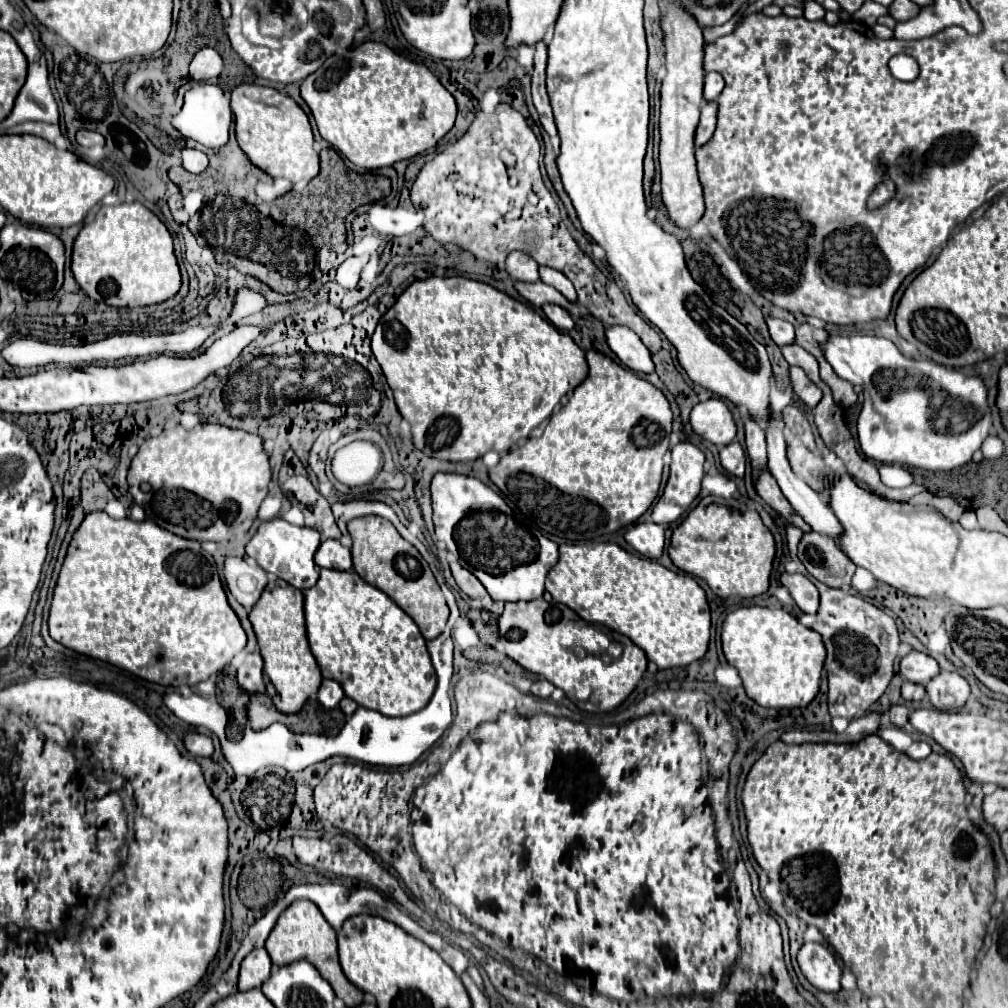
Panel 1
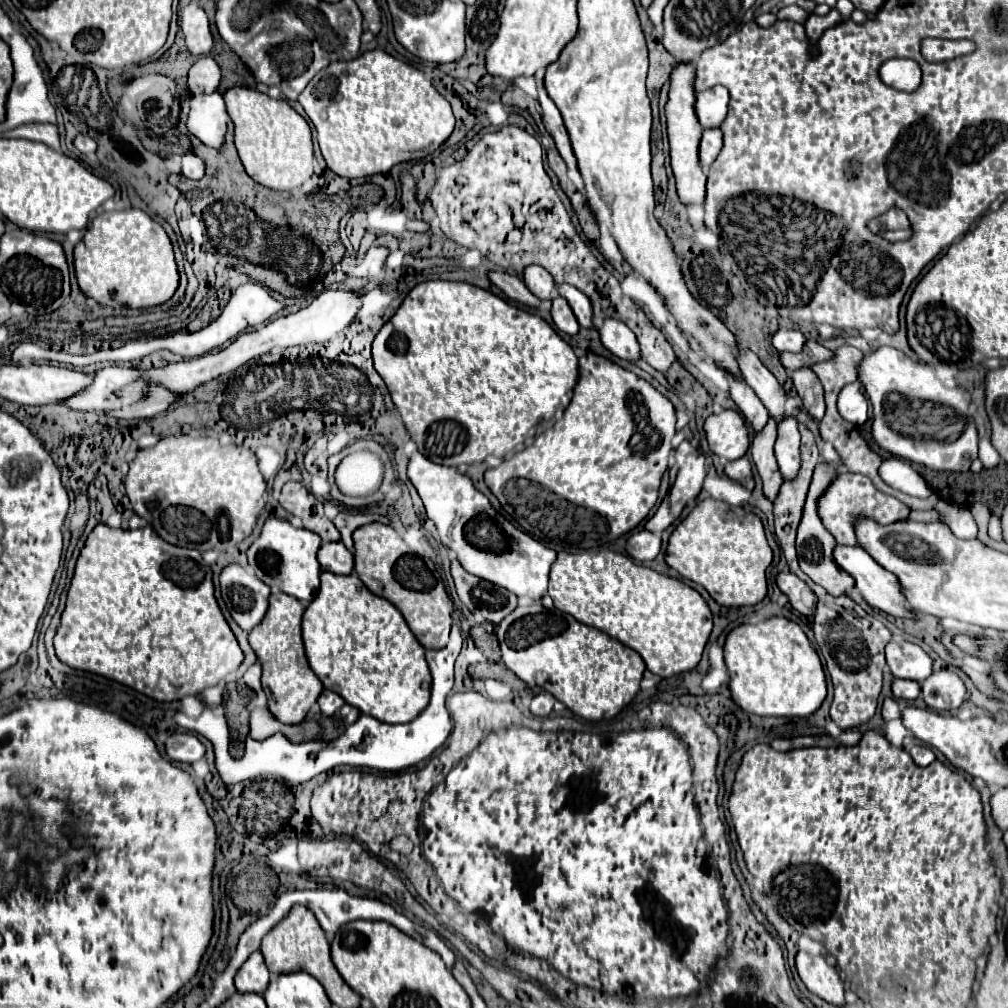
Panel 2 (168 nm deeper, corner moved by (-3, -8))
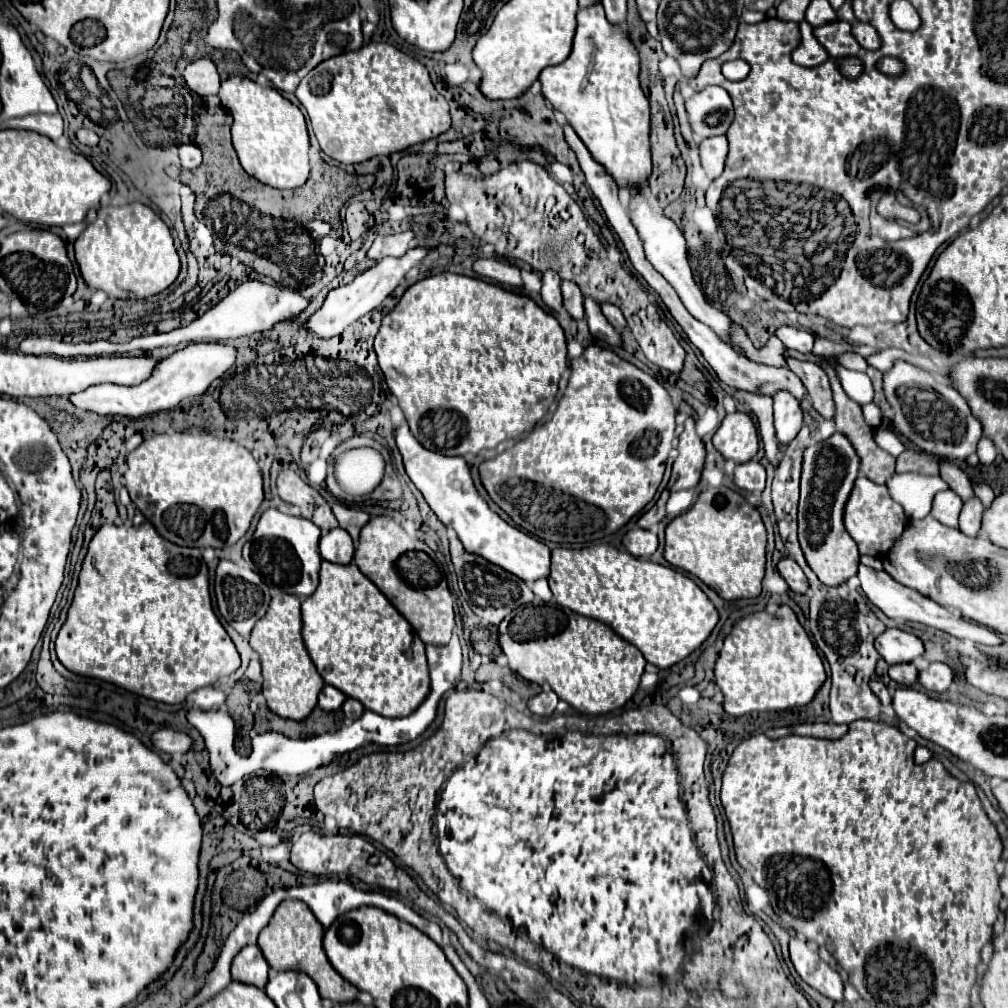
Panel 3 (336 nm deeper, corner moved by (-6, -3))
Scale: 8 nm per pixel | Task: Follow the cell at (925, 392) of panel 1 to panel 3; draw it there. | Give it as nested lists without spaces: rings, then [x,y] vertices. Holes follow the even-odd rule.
[[[894,360],[892,368],[884,372],[882,388],[894,410],[894,430],[914,442],[920,450],[948,460],[966,460],[976,452],[982,424],[972,416],[970,406],[956,388],[938,382],[930,372],[906,360]]]

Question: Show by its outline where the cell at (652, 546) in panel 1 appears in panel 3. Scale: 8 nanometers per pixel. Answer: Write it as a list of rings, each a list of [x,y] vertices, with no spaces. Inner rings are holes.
[[[634,528],[634,530],[630,530],[630,532],[622,538],[622,542],[624,542],[624,546],[628,548],[628,552],[630,552],[632,556],[640,556],[640,558],[652,556],[652,554],[656,552],[656,548],[658,548],[658,538],[656,538],[656,534],[650,532],[650,530],[644,530],[644,528]]]

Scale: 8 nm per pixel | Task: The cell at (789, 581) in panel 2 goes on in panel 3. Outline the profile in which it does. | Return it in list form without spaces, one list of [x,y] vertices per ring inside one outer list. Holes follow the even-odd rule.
[[[782,558],[778,562],[778,572],[782,574],[782,578],[786,580],[786,584],[790,586],[792,592],[796,592],[796,594],[808,592],[808,580],[806,580],[802,568],[792,558]]]

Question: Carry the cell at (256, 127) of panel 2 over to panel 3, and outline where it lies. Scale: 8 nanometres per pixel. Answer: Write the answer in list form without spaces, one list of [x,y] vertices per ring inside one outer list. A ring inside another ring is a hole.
[[[232,76],[222,82],[222,88],[218,92],[222,106],[230,110],[234,122],[232,122],[232,142],[238,152],[242,168],[260,180],[262,184],[268,184],[272,188],[298,188],[308,180],[310,166],[308,166],[308,150],[310,150],[310,138],[306,130],[304,114],[298,106],[294,106],[290,100],[286,100],[276,88],[262,88],[250,78]]]

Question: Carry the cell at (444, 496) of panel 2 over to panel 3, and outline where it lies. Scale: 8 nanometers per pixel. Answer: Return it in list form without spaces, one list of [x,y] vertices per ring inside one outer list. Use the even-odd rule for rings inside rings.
[[[402,426],[396,432],[396,446],[404,458],[404,468],[408,478],[422,492],[422,496],[426,498],[428,506],[434,510],[438,520],[444,526],[450,526],[458,534],[466,552],[476,554],[488,560],[490,564],[500,566],[502,570],[518,576],[526,584],[532,584],[540,578],[548,578],[550,548],[544,542],[532,538],[530,534],[524,534],[522,530],[510,526],[496,512],[490,510],[490,506],[474,486],[470,476],[470,466],[466,464],[464,458],[450,458],[426,450],[412,436],[408,426]]]

